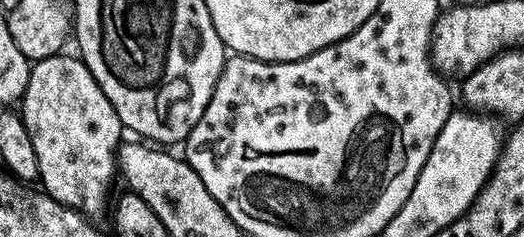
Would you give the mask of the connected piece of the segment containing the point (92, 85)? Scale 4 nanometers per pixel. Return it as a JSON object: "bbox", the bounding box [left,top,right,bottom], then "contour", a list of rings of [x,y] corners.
{"bbox":[21,52,125,219],"contour":[[[61,52],[32,64],[29,83],[21,98],[21,116],[25,131],[29,131],[33,151],[37,154],[38,184],[42,192],[49,194],[51,200],[61,203],[67,209],[75,209],[88,219],[97,219],[95,217],[109,209],[107,192],[111,184],[117,181],[117,154],[125,130],[117,111],[113,111],[113,103],[105,99],[105,91],[101,91],[97,79],[93,79],[82,57],[67,56],[66,52]]]}

